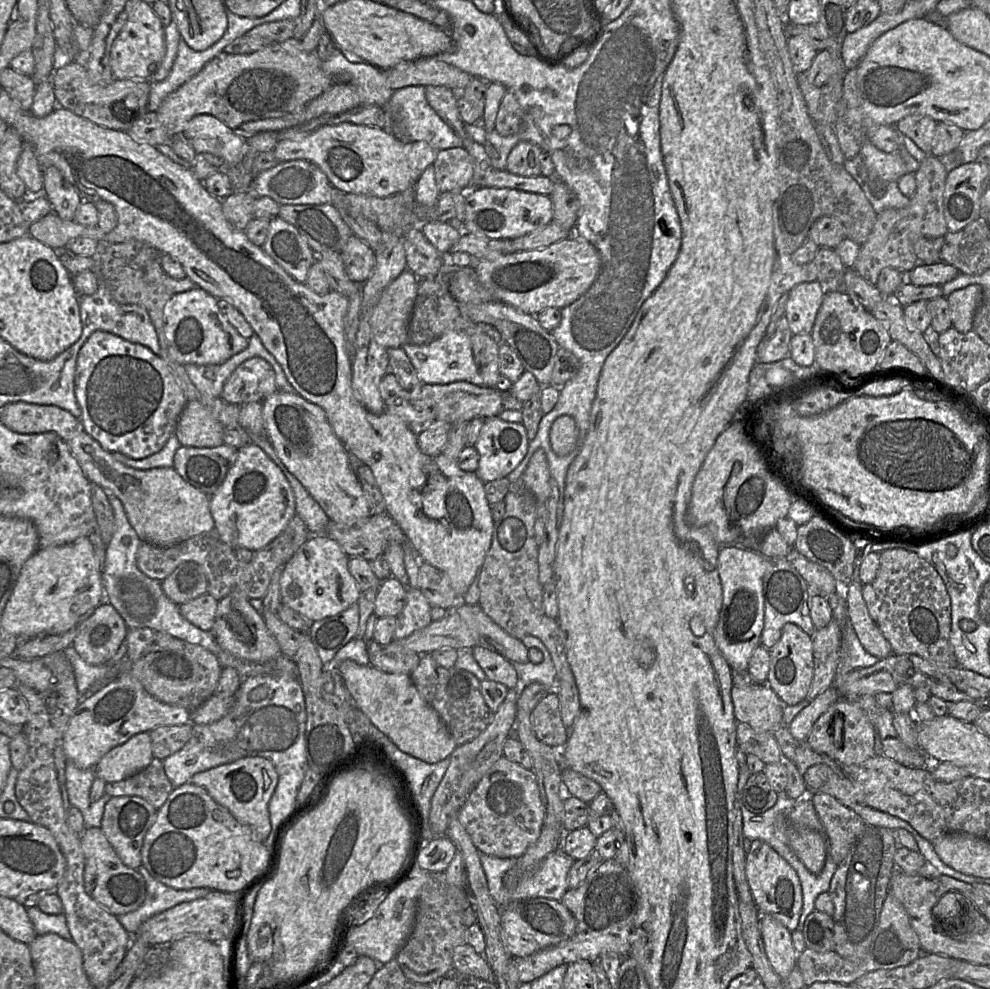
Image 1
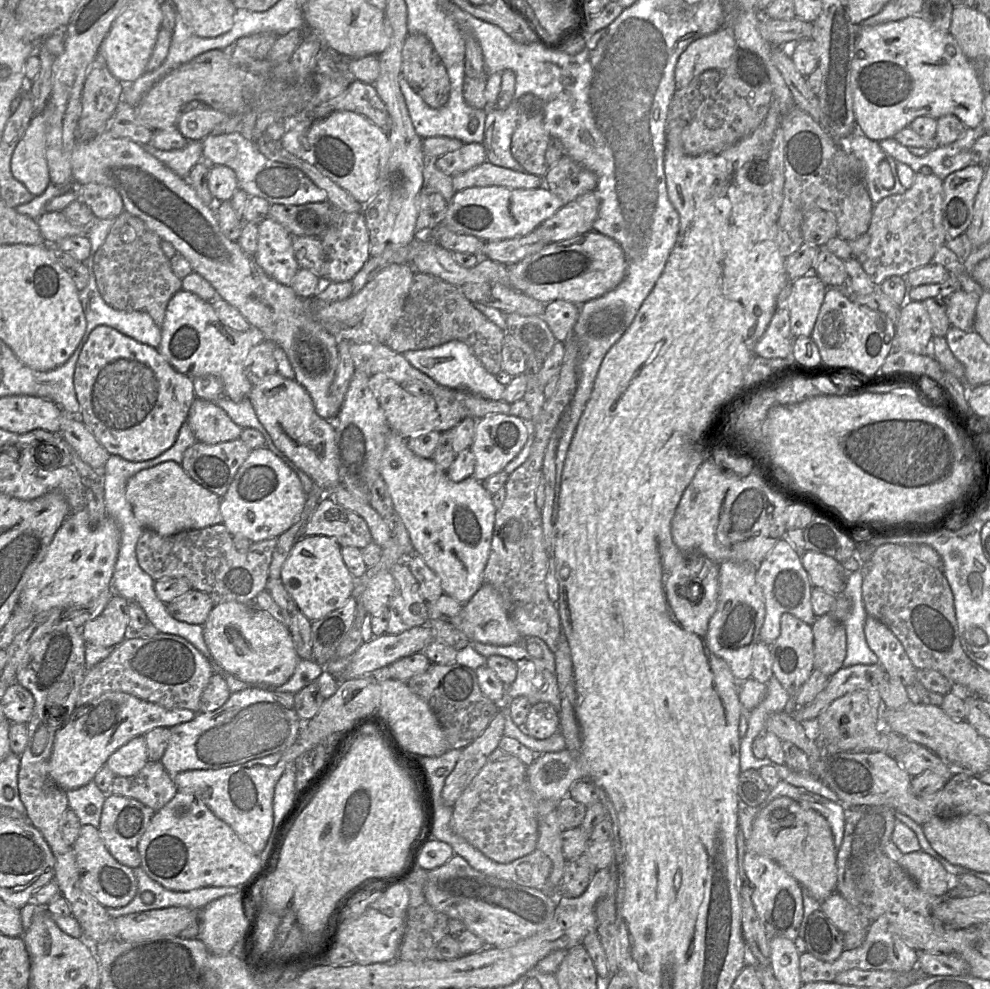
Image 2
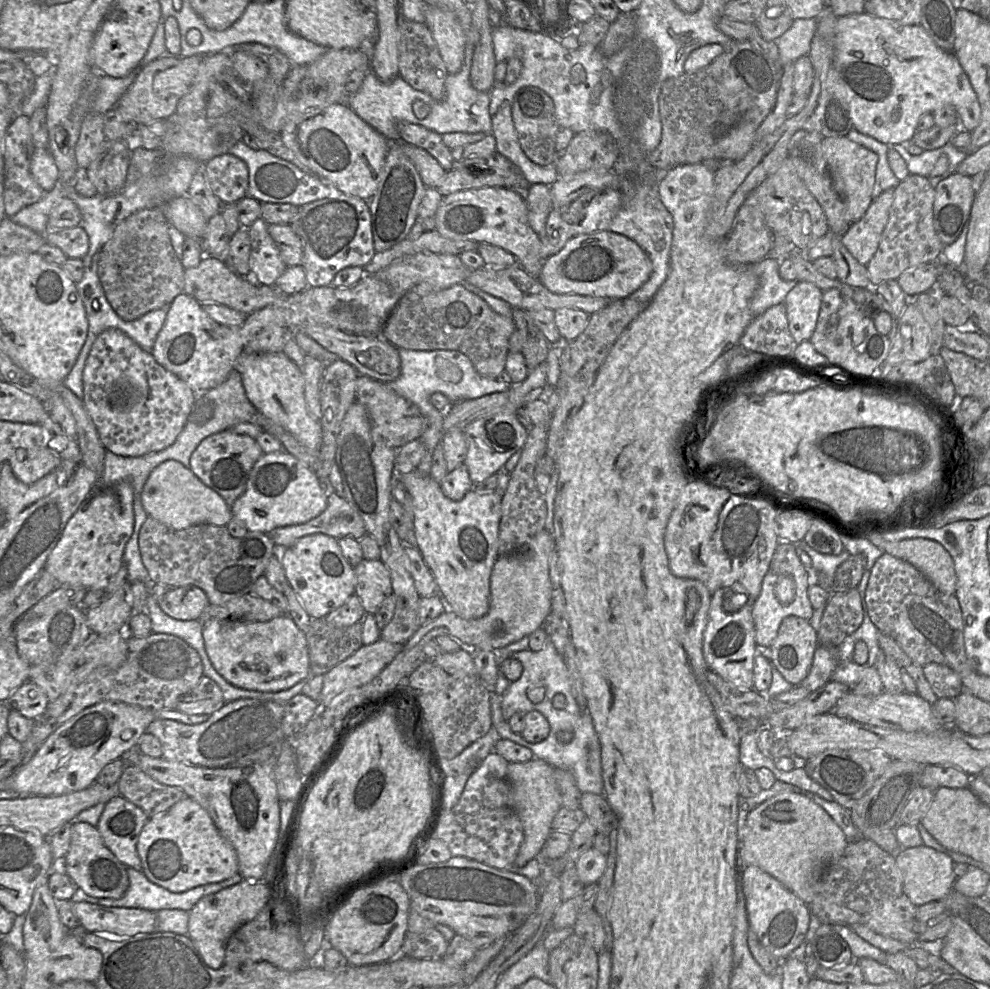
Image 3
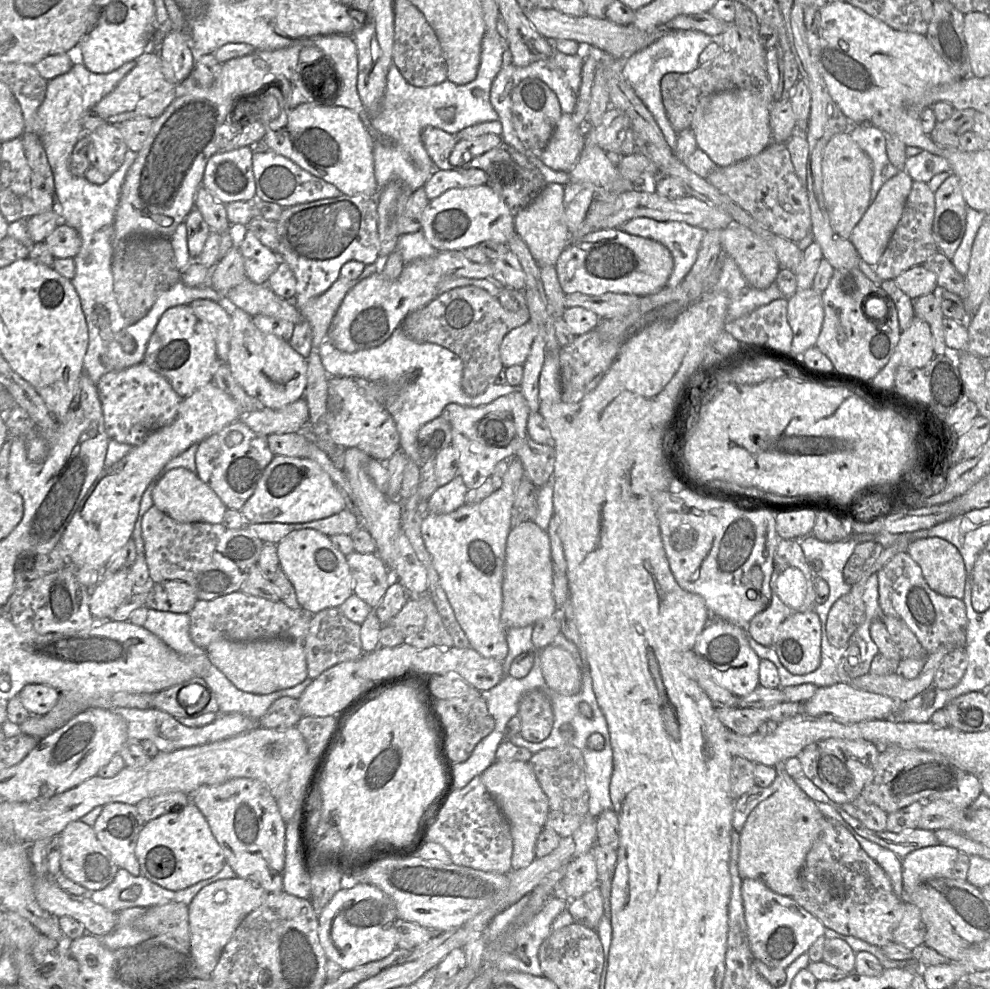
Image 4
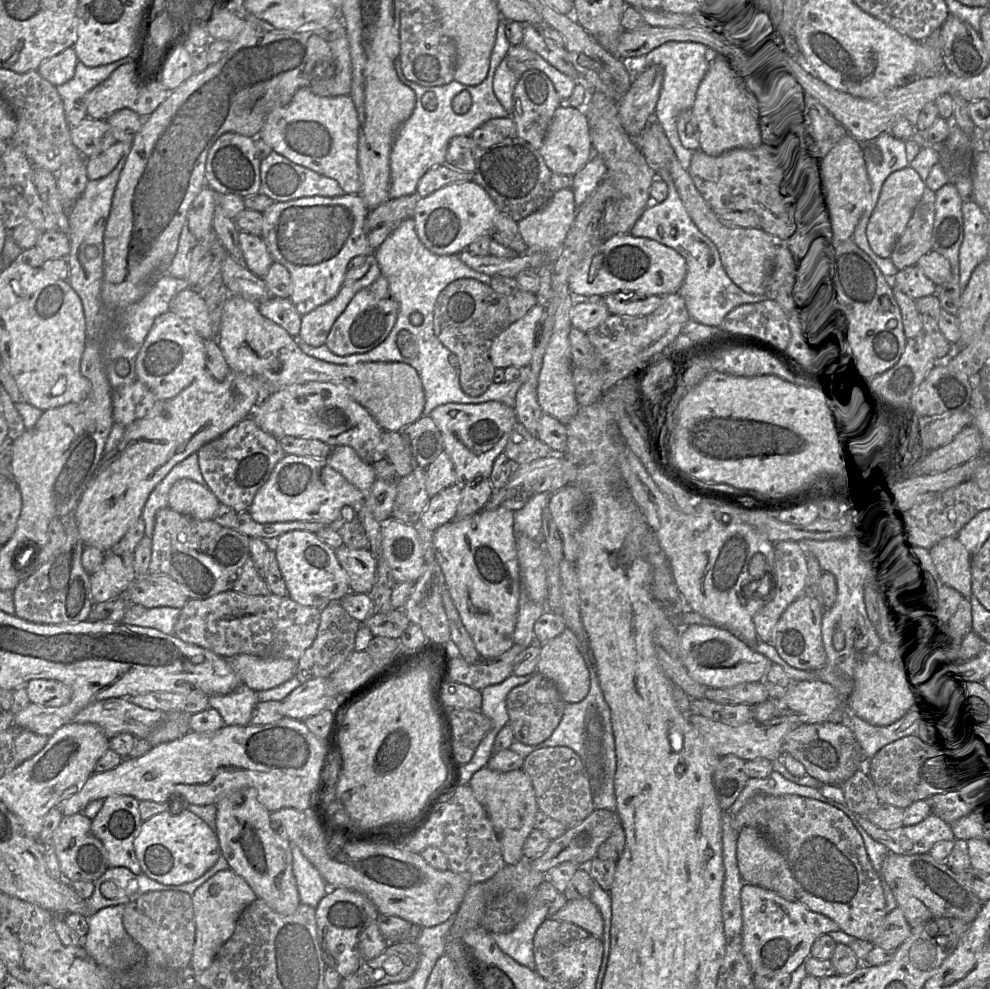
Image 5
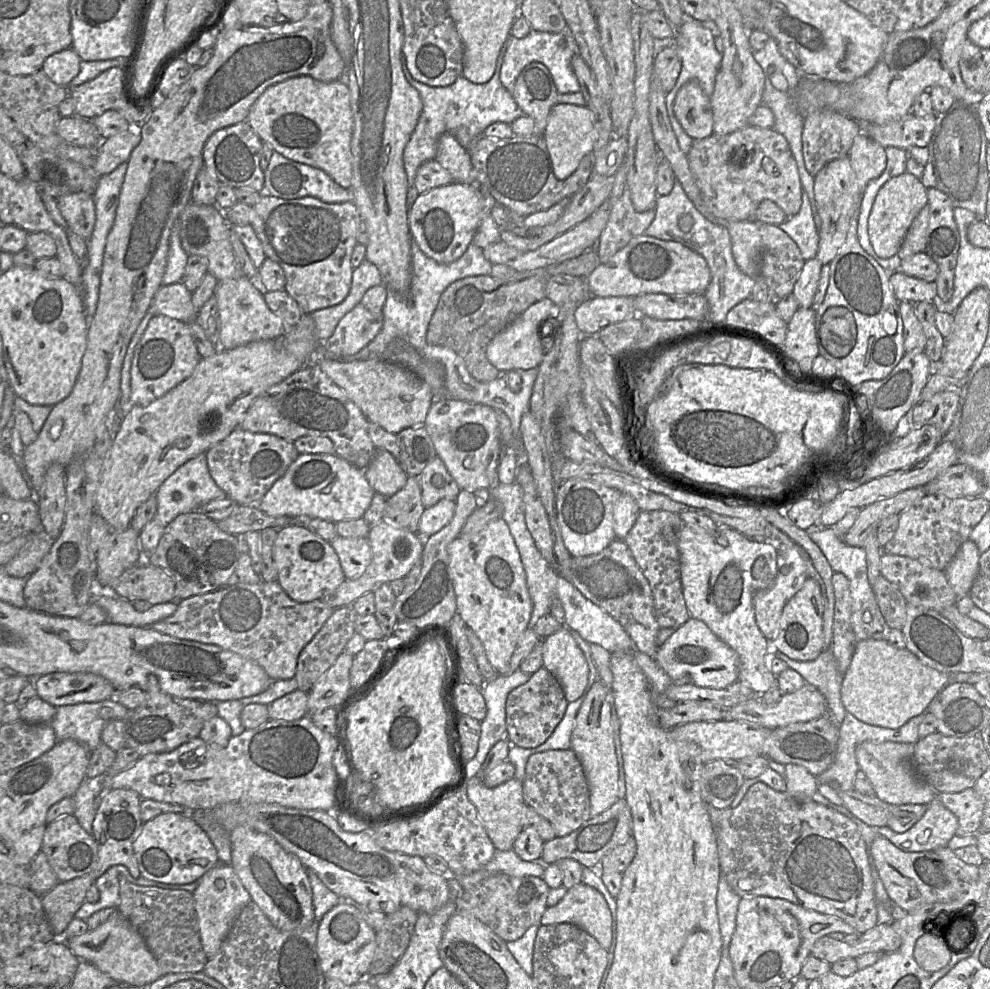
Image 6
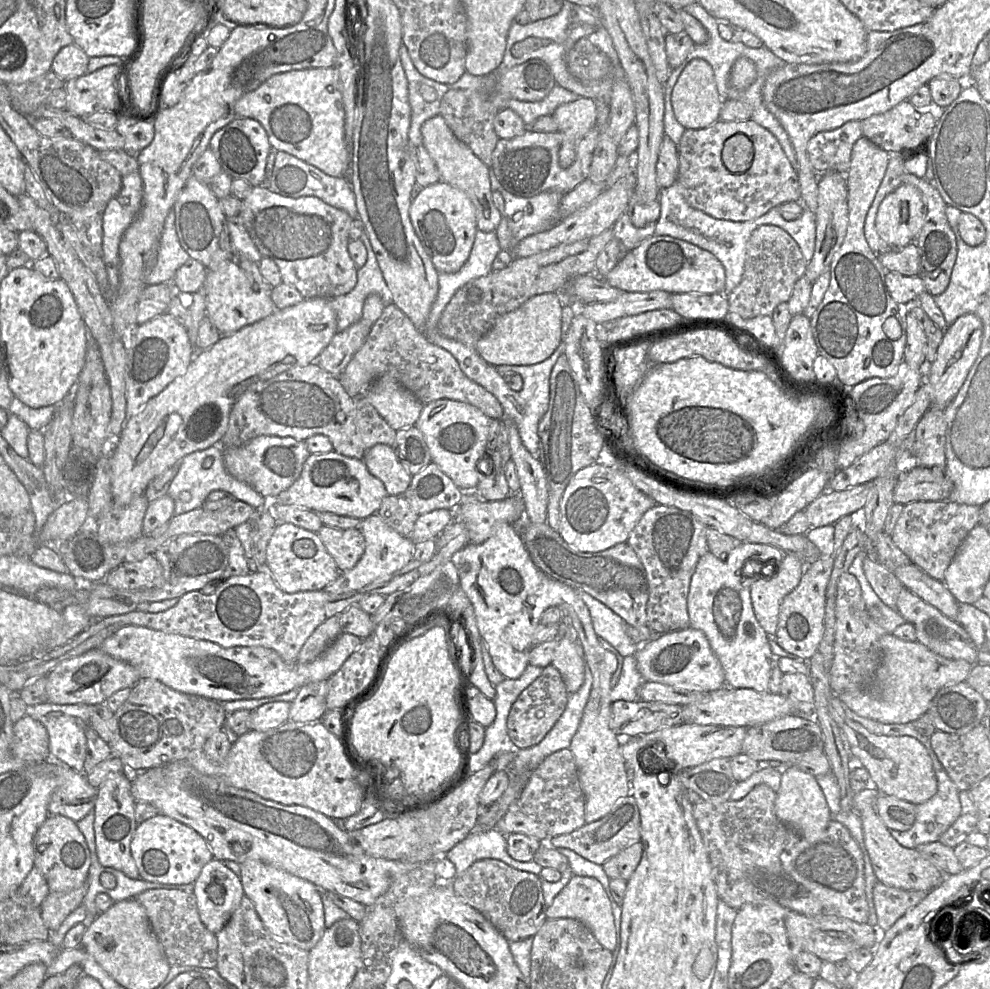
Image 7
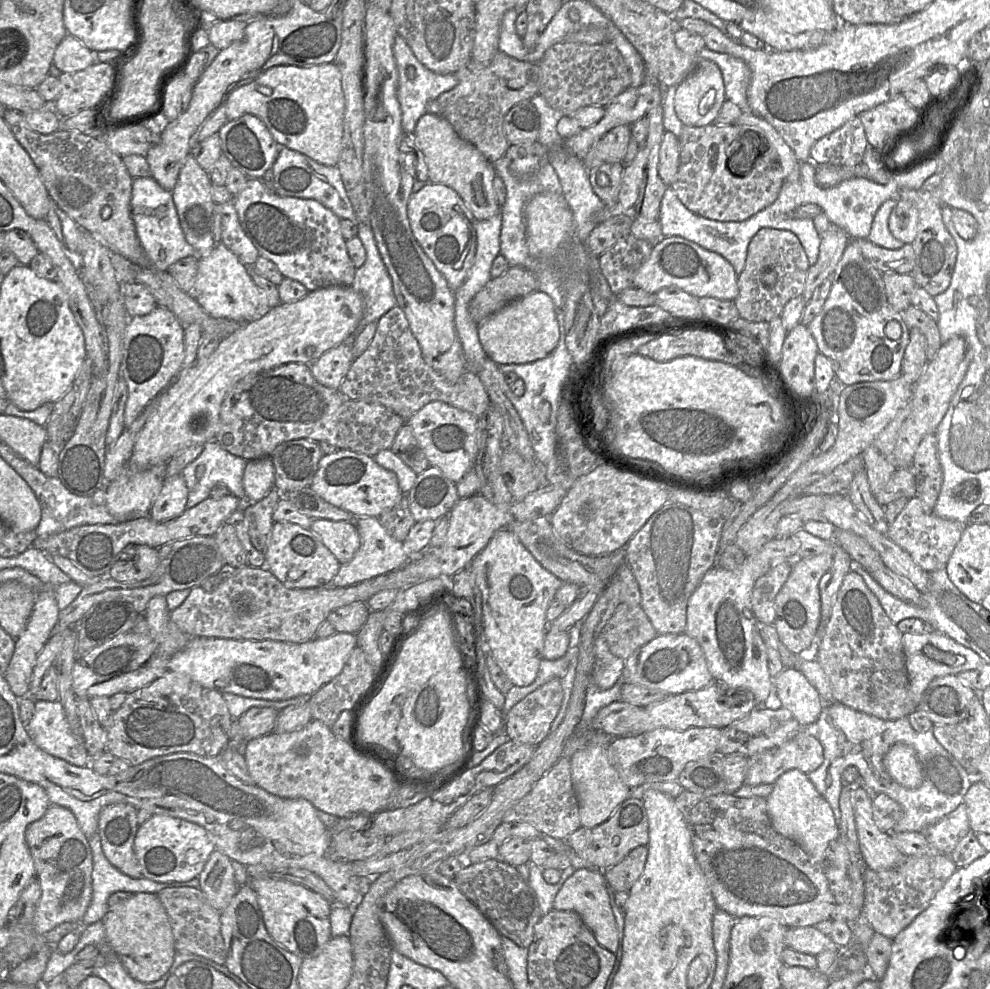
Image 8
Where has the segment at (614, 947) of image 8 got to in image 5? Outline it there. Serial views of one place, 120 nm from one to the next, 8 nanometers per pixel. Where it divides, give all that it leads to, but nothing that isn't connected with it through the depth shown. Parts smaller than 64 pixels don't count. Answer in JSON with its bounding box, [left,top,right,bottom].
[549,898,603,940]

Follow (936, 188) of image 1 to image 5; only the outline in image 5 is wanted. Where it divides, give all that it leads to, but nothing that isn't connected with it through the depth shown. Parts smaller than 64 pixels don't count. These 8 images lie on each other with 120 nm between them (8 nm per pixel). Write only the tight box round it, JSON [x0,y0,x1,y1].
[890,188,935,271]

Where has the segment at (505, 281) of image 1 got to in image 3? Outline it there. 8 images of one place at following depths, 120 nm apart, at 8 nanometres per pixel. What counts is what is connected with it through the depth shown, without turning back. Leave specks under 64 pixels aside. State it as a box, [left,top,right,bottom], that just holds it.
[538,230,652,300]

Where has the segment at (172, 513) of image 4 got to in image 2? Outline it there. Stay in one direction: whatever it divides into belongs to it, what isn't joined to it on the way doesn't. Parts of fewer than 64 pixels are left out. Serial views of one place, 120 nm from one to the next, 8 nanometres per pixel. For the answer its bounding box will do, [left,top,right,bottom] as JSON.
[126,461,223,536]

